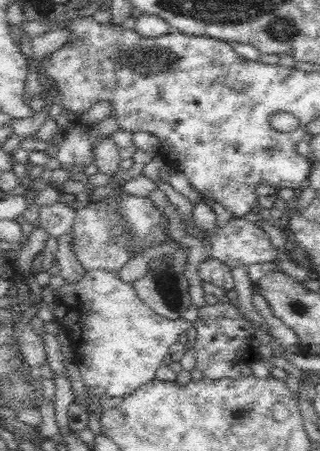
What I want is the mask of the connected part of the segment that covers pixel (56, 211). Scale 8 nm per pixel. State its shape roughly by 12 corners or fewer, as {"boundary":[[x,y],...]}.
{"boundary":[[66,203],[40,209],[35,227],[58,239],[73,231],[76,212]]}

